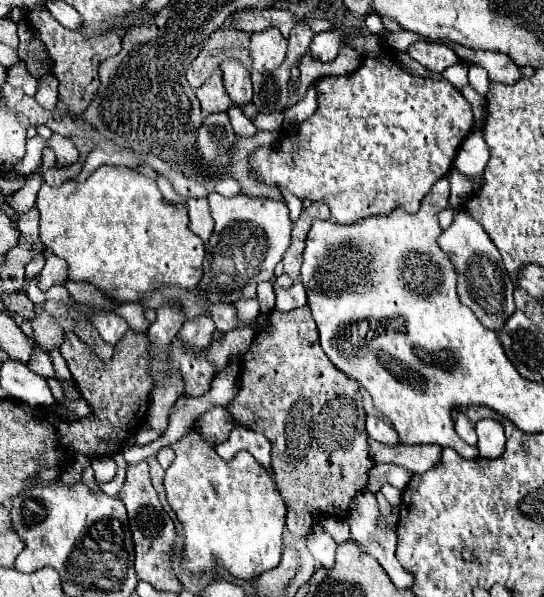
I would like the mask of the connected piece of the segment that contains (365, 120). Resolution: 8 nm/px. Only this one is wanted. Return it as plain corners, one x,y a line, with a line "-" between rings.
381,50
379,53
368,52
360,66
346,74
346,76
326,76
326,78
320,78
314,86
316,86
316,94
318,94
318,110
306,120
300,124
300,128
296,128
292,134
286,134
288,138
282,138
278,148
260,148
252,154
250,162
252,162
252,168
256,170
256,176
260,180
266,180
266,184
276,184
276,186
286,186
294,196
298,196
300,200
302,198
308,198
308,200
318,200
318,202
324,202
328,204
330,212
332,212
332,218
338,222
338,224
356,224
364,218
370,218
370,216
384,216
384,214
390,214
398,208
402,208
406,214
412,214
412,212
418,212
420,208
420,200
422,196
426,196
426,192
434,186
436,180
440,180
442,176
446,176
452,168
452,162
454,162
454,156
458,152
458,146
462,144
462,140
470,134
472,126
474,126
474,116
472,116
472,106
470,102
452,86
452,84
446,84
442,80
432,80
432,78
422,78
422,76
414,76
410,72
406,72
400,62
394,59
391,50
384,52

